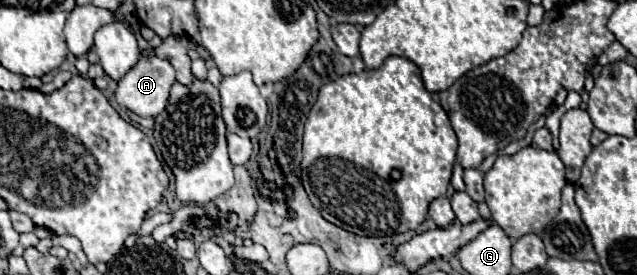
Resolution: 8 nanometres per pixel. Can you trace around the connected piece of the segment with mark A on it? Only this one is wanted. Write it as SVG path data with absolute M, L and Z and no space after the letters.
M142 56L118 82L116 100L120 106L126 106L142 118L156 118L168 106L174 82L174 68L168 60L158 56Z

